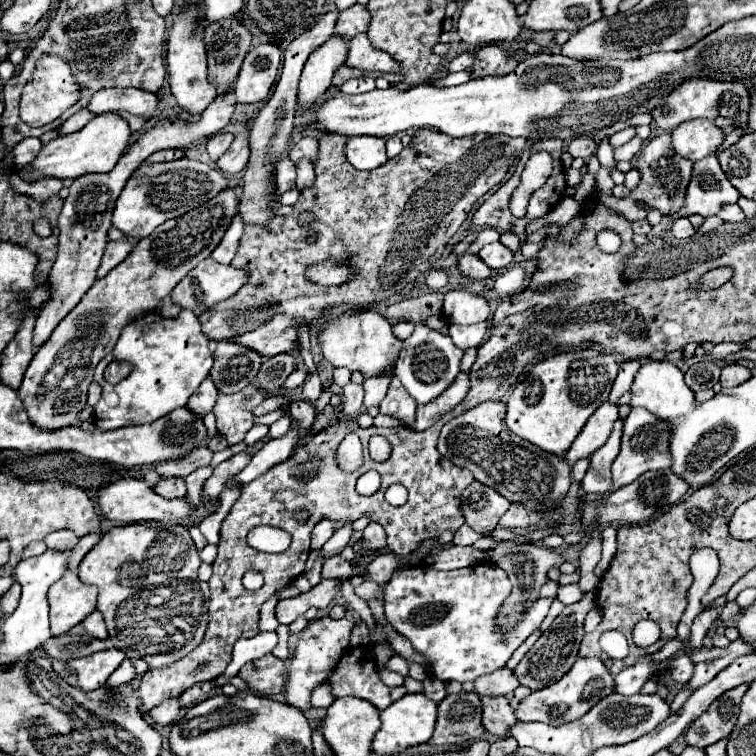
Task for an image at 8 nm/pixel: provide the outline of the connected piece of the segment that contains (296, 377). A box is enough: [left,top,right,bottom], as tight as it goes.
[285,369,307,391]

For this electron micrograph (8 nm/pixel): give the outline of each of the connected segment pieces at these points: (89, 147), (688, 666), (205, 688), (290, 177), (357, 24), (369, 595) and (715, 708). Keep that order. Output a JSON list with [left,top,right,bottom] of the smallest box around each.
[[31,111,131,179],[671,655,694,683],[179,681,215,707],[275,157,295,193],[335,3,369,39],[355,579,383,601],[685,685,749,747]]

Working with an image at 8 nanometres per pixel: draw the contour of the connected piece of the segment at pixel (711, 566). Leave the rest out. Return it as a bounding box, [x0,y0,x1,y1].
[677,549,719,651]

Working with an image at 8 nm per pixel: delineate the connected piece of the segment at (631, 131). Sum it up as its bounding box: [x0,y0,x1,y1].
[609,127,635,147]

